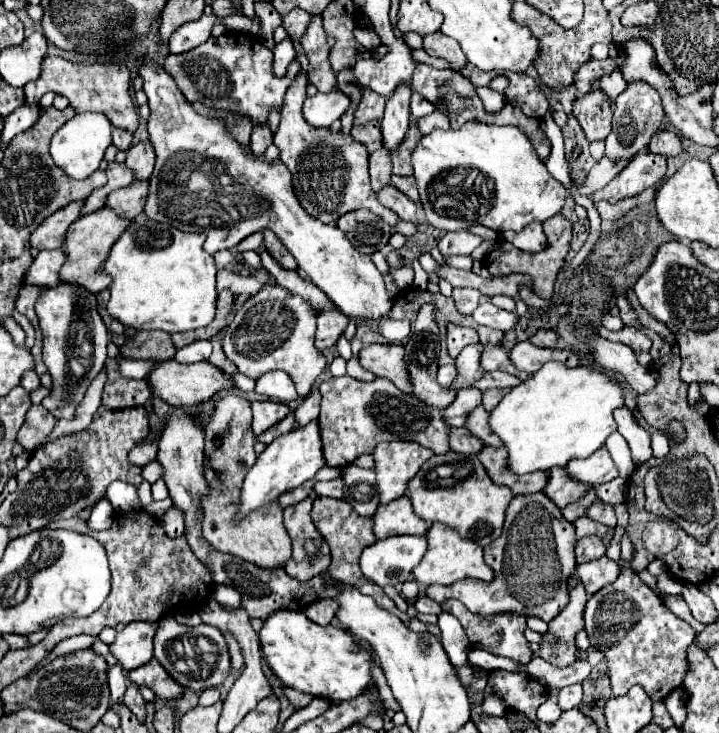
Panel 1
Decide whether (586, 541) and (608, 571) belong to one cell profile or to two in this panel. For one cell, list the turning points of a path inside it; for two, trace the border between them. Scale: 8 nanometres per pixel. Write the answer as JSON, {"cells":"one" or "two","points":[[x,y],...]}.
{"cells":"two","points":[[578,565],[584,564],[585,562],[590,562],[595,558],[600,558],[601,556],[605,555]]}

